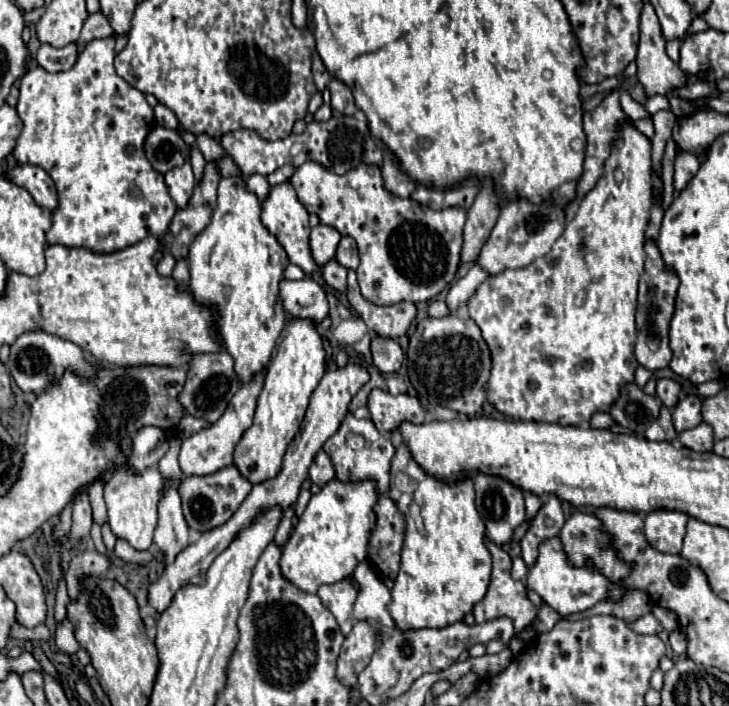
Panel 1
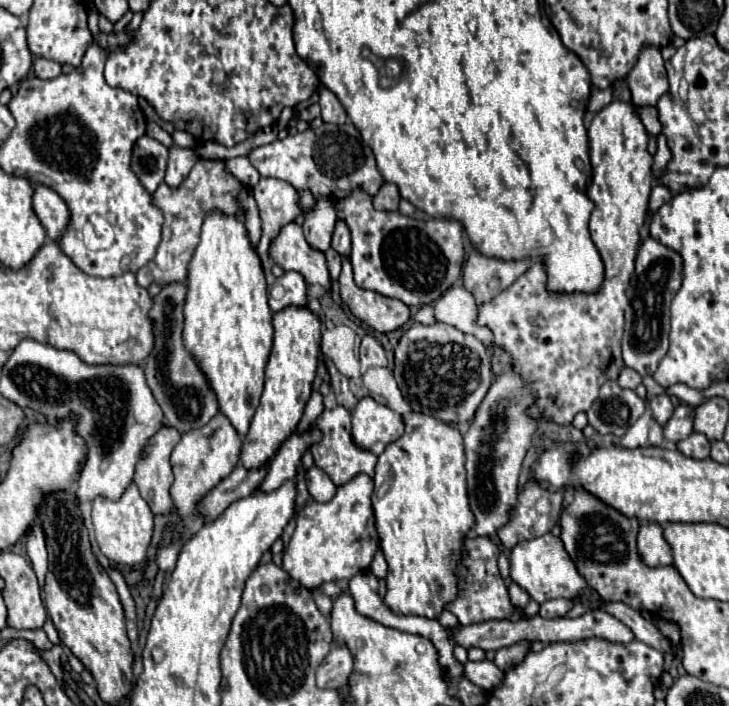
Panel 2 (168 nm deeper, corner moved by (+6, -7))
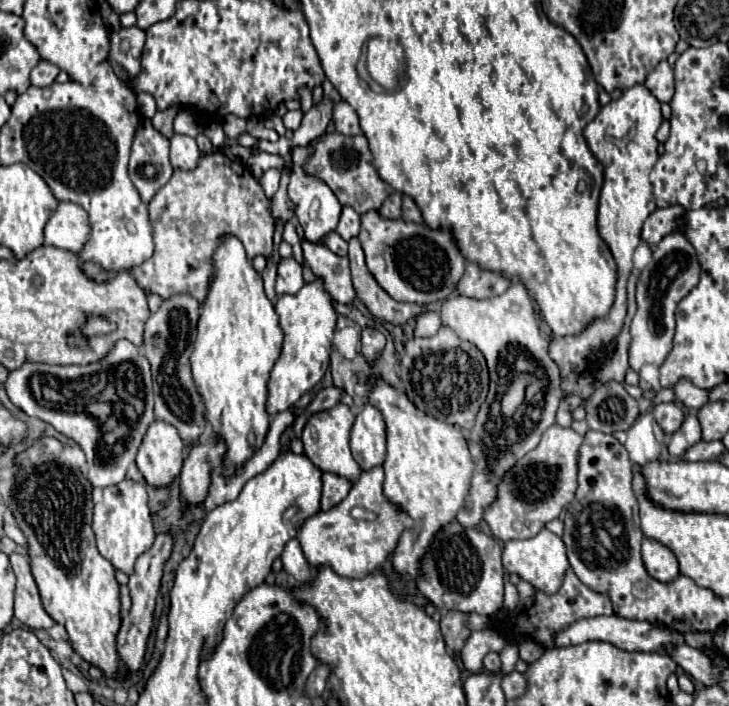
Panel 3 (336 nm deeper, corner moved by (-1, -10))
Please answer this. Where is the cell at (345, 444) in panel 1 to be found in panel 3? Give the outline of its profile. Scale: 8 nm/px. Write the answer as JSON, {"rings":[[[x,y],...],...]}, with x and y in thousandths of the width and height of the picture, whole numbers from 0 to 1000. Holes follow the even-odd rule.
{"rings":[[[464,572],[453,581],[428,586],[425,595],[420,598],[417,609],[414,609],[414,629],[417,629],[417,643],[442,666],[442,669],[455,669],[472,677],[480,677],[483,683],[494,674],[494,660],[491,654],[483,649],[477,623],[480,623],[480,609],[486,601],[486,586],[480,584],[480,578],[475,572]]]}

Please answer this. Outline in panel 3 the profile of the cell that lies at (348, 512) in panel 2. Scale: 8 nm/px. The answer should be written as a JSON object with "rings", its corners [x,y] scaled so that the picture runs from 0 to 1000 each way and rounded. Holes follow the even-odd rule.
{"rings":[[[521,660],[497,669],[494,677],[486,683],[480,700],[464,717],[450,725],[436,725],[414,742],[406,762],[425,802],[453,802],[466,816],[499,819],[540,782],[549,756],[560,745],[562,731],[554,722],[546,722],[527,703],[524,680],[527,666]]]}

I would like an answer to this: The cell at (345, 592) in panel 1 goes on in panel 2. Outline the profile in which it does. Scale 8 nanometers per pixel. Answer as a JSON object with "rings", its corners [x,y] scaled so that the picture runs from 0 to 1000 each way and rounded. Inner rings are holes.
{"rings":[[[432,834],[432,837],[429,837],[429,848],[432,848],[432,854],[435,854],[438,865],[440,865],[446,874],[454,874],[457,848],[454,848],[454,846],[449,846],[449,843],[446,843],[440,834]]]}

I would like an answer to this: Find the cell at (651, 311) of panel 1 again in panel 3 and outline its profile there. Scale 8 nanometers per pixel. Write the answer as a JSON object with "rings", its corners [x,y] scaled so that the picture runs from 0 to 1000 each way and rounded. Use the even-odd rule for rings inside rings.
{"rings":[[[922,329],[903,348],[897,348],[894,371],[881,382],[872,405],[875,439],[864,459],[867,473],[864,521],[878,524],[883,516],[905,518],[914,510],[925,479],[927,433],[957,402],[957,397],[960,397],[957,360],[936,329]]]}

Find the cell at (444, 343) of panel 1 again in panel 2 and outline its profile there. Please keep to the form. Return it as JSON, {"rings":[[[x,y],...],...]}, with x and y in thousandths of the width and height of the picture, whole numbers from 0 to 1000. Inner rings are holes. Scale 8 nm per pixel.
{"rings":[[[569,458],[567,463],[561,463],[542,494],[539,528],[545,545],[553,554],[553,562],[567,579],[572,565],[578,585],[610,599],[646,596],[676,537],[674,500],[668,497],[668,492],[652,475],[632,472],[630,466],[610,458]]]}

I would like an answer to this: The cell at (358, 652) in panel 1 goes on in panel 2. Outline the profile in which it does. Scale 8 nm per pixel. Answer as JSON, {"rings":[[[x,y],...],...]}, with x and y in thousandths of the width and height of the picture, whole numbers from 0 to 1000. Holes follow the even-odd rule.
{"rings":[[[460,914],[435,950],[438,976],[468,976],[479,970],[484,953],[484,928],[476,914]]]}

